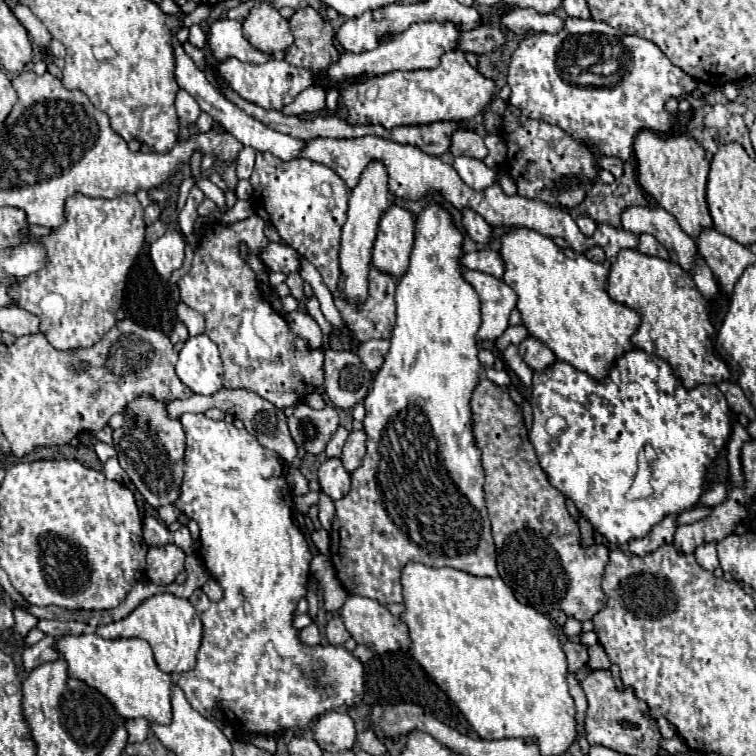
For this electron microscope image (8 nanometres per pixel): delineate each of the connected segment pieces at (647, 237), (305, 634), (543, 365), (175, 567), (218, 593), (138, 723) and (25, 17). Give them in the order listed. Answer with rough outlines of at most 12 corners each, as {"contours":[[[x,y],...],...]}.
{"contours":[[[641,234],[637,250],[641,254],[667,258],[667,250],[651,236]],[[317,624],[301,630],[301,642],[315,646],[321,642]],[[531,336],[519,344],[519,354],[533,372],[557,362],[555,354]],[[173,544],[147,552],[147,578],[171,584],[185,552]],[[209,578],[201,588],[213,602],[223,598],[221,586]],[[145,718],[125,722],[129,742],[143,742],[149,732]],[[27,6],[13,14],[27,28],[41,52],[49,50],[51,34]]]}

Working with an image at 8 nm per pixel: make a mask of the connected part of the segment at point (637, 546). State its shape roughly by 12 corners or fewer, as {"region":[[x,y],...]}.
{"region":[[667,516],[639,540],[627,554],[645,556],[671,544],[675,516]]}

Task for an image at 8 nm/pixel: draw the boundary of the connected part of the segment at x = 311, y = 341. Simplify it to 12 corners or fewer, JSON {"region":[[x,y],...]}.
{"region":[[285,314],[287,324],[311,348],[323,344],[321,328],[309,314]]}

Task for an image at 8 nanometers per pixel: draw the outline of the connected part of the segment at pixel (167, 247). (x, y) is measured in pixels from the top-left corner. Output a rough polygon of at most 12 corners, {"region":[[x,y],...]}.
{"region":[[171,226],[151,244],[151,260],[169,280],[185,260],[181,232]]}

